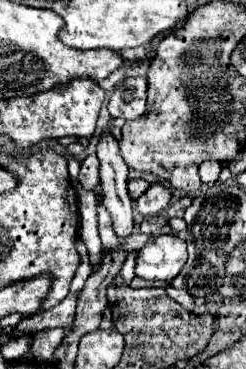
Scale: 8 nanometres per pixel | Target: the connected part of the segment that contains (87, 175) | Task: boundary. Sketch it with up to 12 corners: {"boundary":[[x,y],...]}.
{"boundary":[[88,156],[80,166],[80,186],[98,192],[98,158]]}

